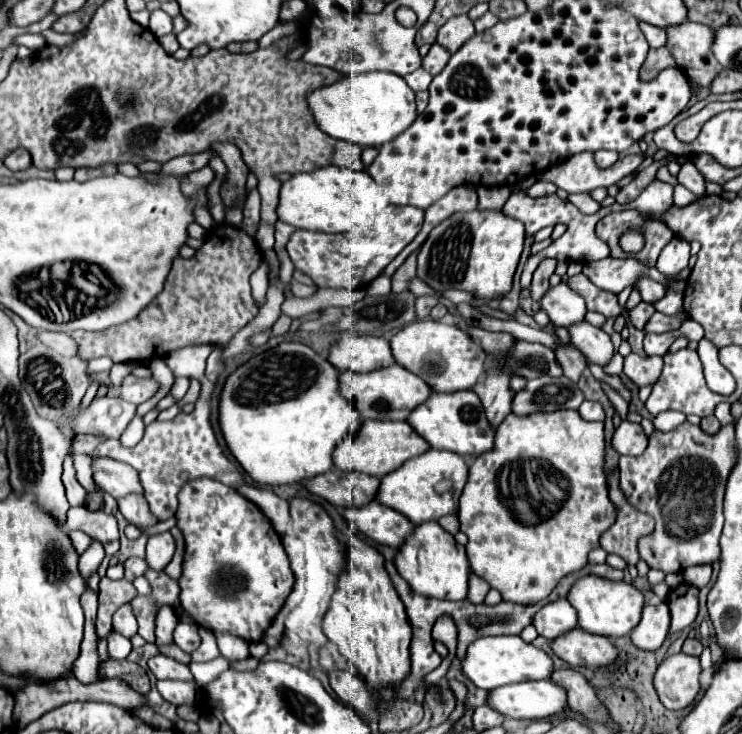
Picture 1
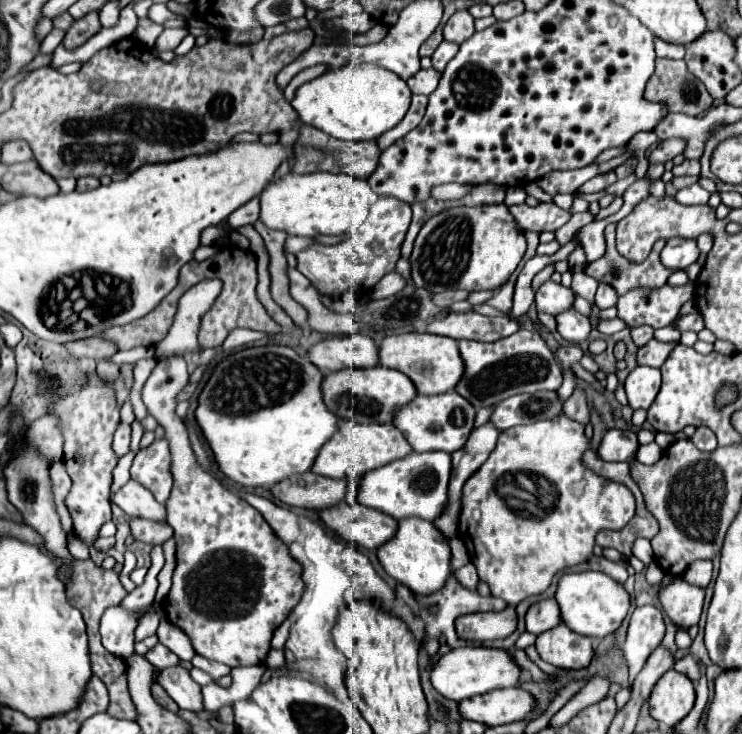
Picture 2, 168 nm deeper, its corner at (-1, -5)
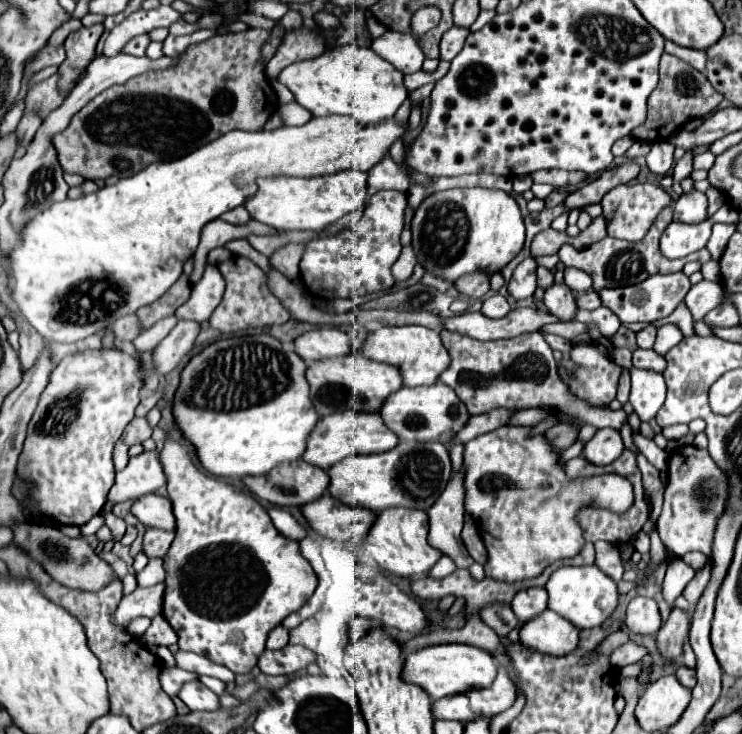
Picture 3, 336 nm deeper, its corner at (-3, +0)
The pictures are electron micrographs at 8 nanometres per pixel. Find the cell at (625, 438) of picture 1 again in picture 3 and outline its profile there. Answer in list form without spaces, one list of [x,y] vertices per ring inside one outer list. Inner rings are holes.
[[[600,429],[596,431],[596,435],[584,445],[582,455],[590,461],[590,463],[598,463],[598,465],[608,465],[614,459],[618,459],[624,451],[624,441],[620,437],[620,433],[616,429]]]

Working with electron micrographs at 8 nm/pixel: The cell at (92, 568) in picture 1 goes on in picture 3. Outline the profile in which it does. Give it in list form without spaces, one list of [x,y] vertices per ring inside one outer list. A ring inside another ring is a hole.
[[[120,349],[80,351],[64,357],[54,367],[50,381],[44,393],[40,395],[34,417],[28,423],[28,435],[16,471],[22,479],[30,479],[36,483],[34,497],[36,501],[40,501],[40,511],[46,517],[62,525],[80,527],[88,523],[94,515],[102,513],[116,473],[112,463],[112,447],[114,441],[120,439],[124,427],[134,417],[134,411],[140,403],[138,391],[140,391],[138,363],[130,355],[122,353]]]

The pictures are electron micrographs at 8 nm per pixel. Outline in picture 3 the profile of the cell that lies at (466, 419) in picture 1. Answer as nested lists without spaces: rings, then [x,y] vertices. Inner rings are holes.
[[[444,383],[414,389],[404,387],[396,395],[388,397],[388,401],[384,401],[380,415],[384,423],[400,437],[400,441],[420,441],[420,443],[436,441],[442,445],[448,445],[456,437],[456,433],[466,427],[470,419],[470,413],[464,407],[464,403],[460,403],[454,391]]]

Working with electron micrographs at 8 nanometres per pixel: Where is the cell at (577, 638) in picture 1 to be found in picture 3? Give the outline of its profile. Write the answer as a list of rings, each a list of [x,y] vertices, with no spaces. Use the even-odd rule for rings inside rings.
[[[544,611],[520,629],[520,643],[546,655],[568,655],[578,647],[580,629],[554,611]]]

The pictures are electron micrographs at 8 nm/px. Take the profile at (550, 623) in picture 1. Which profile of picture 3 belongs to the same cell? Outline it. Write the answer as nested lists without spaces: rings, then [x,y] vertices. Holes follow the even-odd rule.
[[[532,587],[532,589],[520,591],[516,595],[516,599],[512,601],[512,609],[514,609],[514,615],[518,617],[520,625],[528,623],[528,619],[534,619],[534,617],[538,617],[540,613],[544,613],[548,609],[546,589]]]

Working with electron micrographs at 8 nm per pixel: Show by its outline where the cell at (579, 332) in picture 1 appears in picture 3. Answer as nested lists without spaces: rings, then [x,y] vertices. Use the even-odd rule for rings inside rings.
[[[554,283],[546,295],[544,295],[544,305],[548,307],[548,311],[552,315],[556,315],[560,321],[572,321],[578,313],[578,305],[576,305],[576,297],[572,295],[572,291],[566,285],[558,285]]]

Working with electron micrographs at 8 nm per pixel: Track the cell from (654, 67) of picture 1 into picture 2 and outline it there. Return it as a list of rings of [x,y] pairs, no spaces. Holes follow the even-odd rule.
[[[656,58],[656,72],[644,96],[650,102],[666,104],[668,112],[684,112],[690,116],[702,116],[714,104],[706,86],[686,68],[684,60]]]

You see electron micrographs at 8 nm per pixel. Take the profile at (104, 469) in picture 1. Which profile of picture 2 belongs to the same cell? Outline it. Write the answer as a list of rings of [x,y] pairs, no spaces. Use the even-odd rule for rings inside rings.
[[[130,480],[126,486],[122,486],[116,496],[112,498],[114,504],[118,504],[130,518],[144,518],[154,522],[166,520],[166,508],[156,502],[152,492],[148,492],[138,482]]]

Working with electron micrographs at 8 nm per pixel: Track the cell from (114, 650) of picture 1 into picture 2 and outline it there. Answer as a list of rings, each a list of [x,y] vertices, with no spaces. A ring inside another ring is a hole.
[[[158,602],[142,608],[142,612],[126,612],[126,608],[122,606],[108,608],[100,620],[102,646],[120,658],[132,656],[134,654],[134,630],[146,614],[154,612],[156,604]]]

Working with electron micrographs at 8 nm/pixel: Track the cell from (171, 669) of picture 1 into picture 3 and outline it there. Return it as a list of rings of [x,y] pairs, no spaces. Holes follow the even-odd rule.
[[[200,681],[184,683],[178,697],[188,705],[190,711],[216,711],[220,707],[218,705],[218,695],[214,695]]]

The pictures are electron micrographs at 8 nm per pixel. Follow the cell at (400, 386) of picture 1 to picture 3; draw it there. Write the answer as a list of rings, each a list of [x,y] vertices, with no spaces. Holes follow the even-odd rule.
[[[350,353],[342,359],[324,359],[314,363],[306,371],[306,379],[310,385],[310,395],[316,411],[320,415],[332,415],[342,409],[354,409],[364,413],[378,413],[384,401],[404,387],[404,379],[400,369],[392,365],[382,365],[378,361],[366,359],[360,353]]]

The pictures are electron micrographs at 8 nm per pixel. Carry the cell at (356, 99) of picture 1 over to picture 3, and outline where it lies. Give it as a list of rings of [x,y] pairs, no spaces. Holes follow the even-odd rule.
[[[360,45],[334,47],[316,59],[294,63],[280,73],[278,81],[294,93],[294,99],[308,109],[312,117],[348,115],[360,125],[374,125],[392,119],[408,97],[404,75],[388,61],[380,59],[370,47]]]

